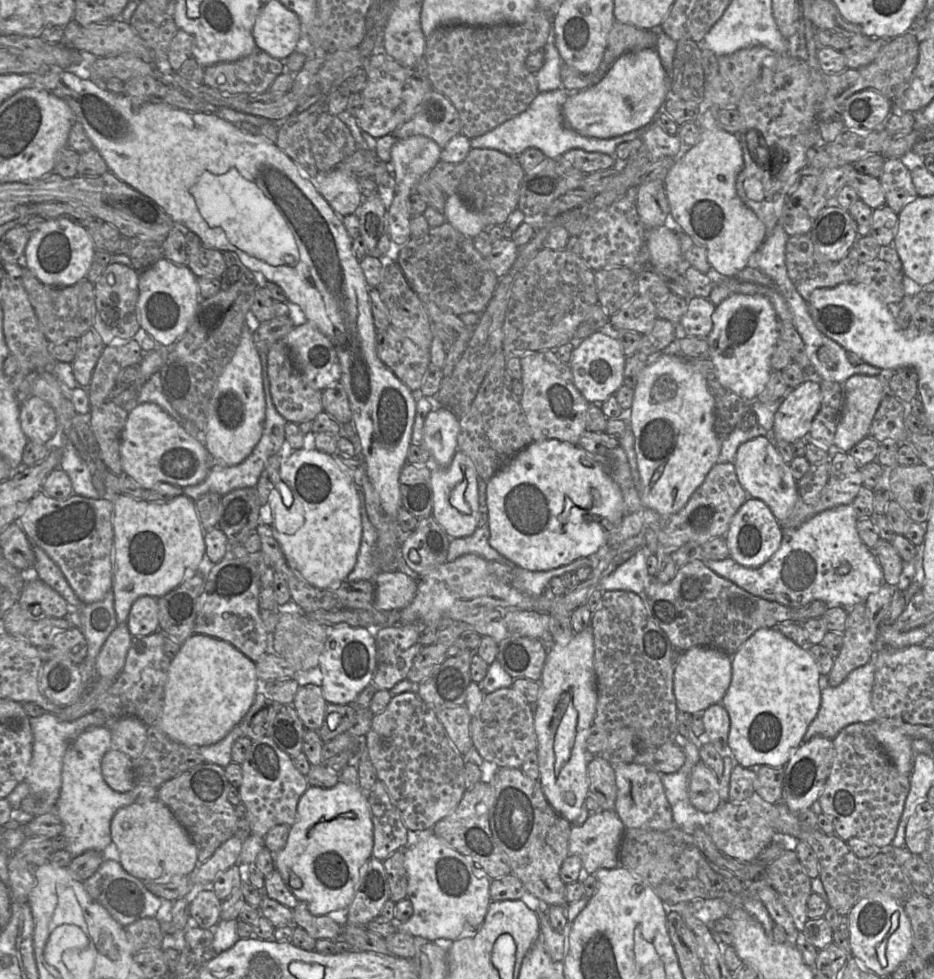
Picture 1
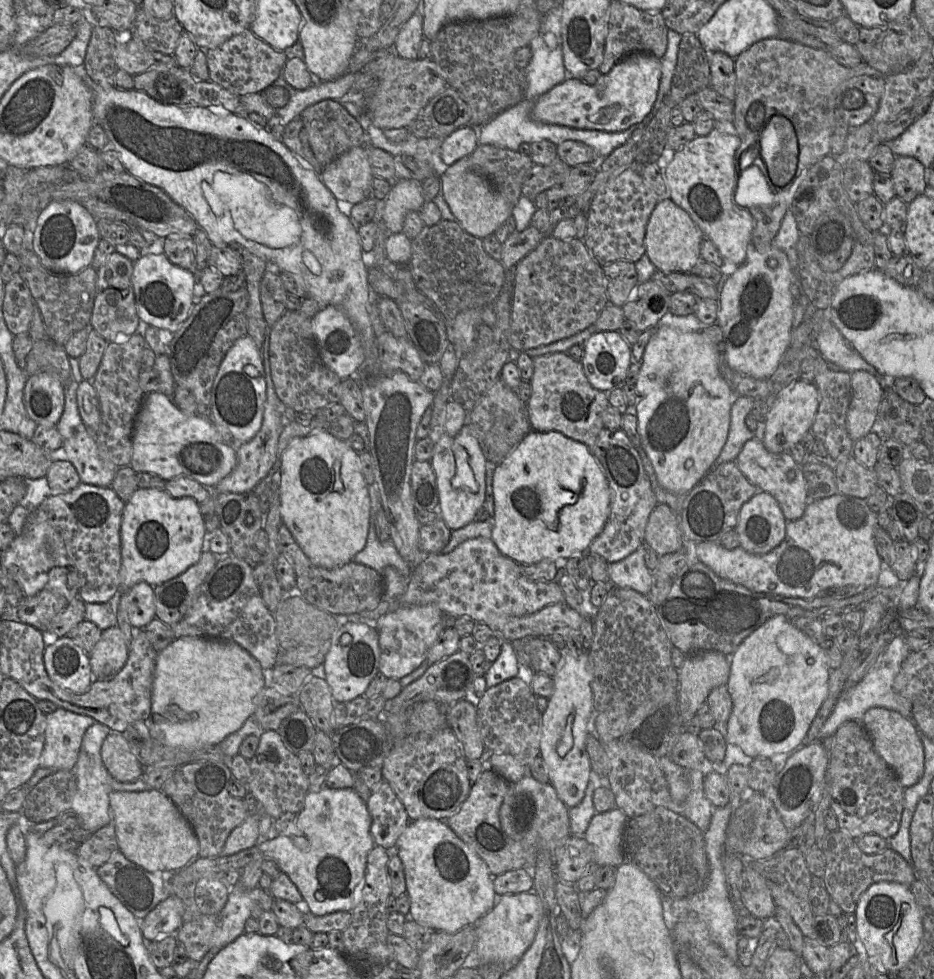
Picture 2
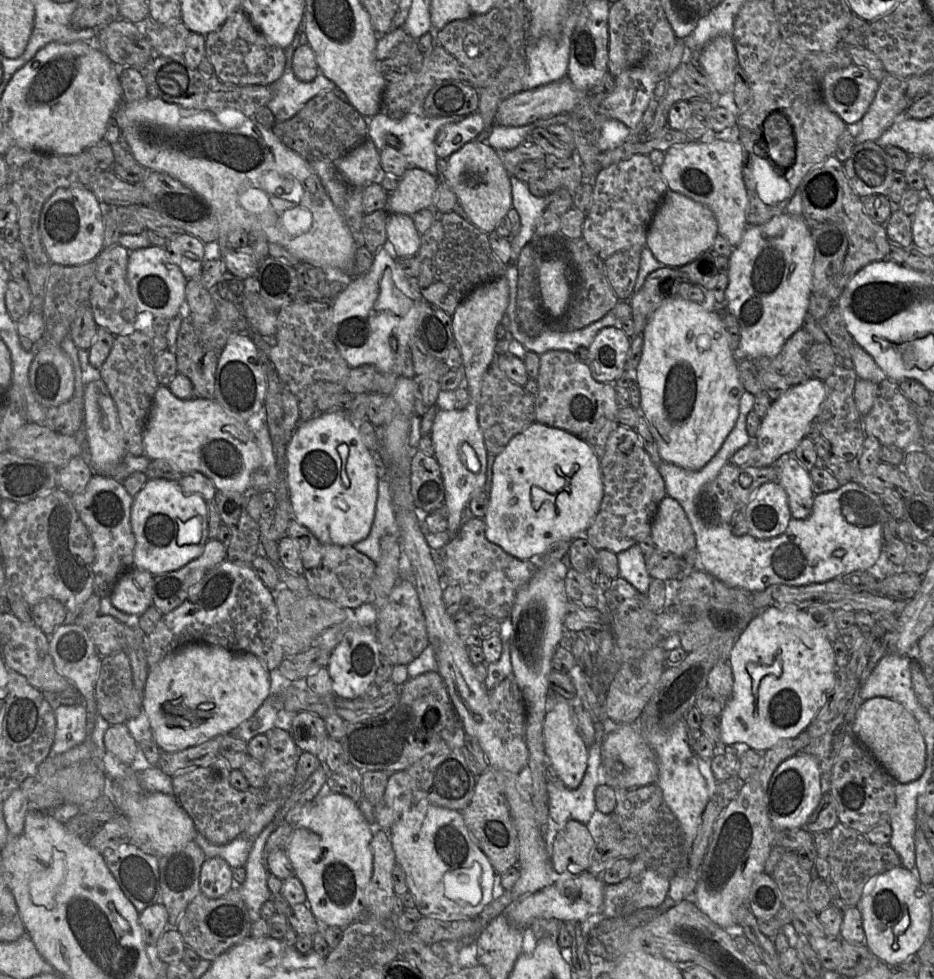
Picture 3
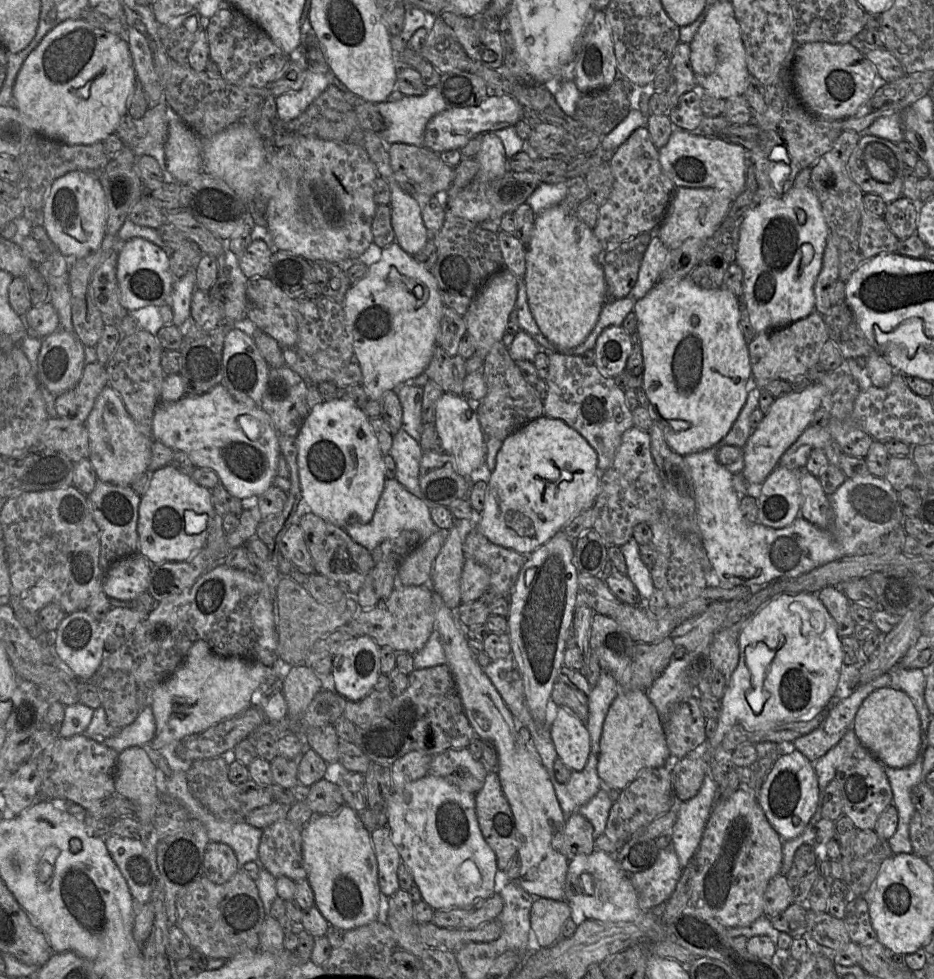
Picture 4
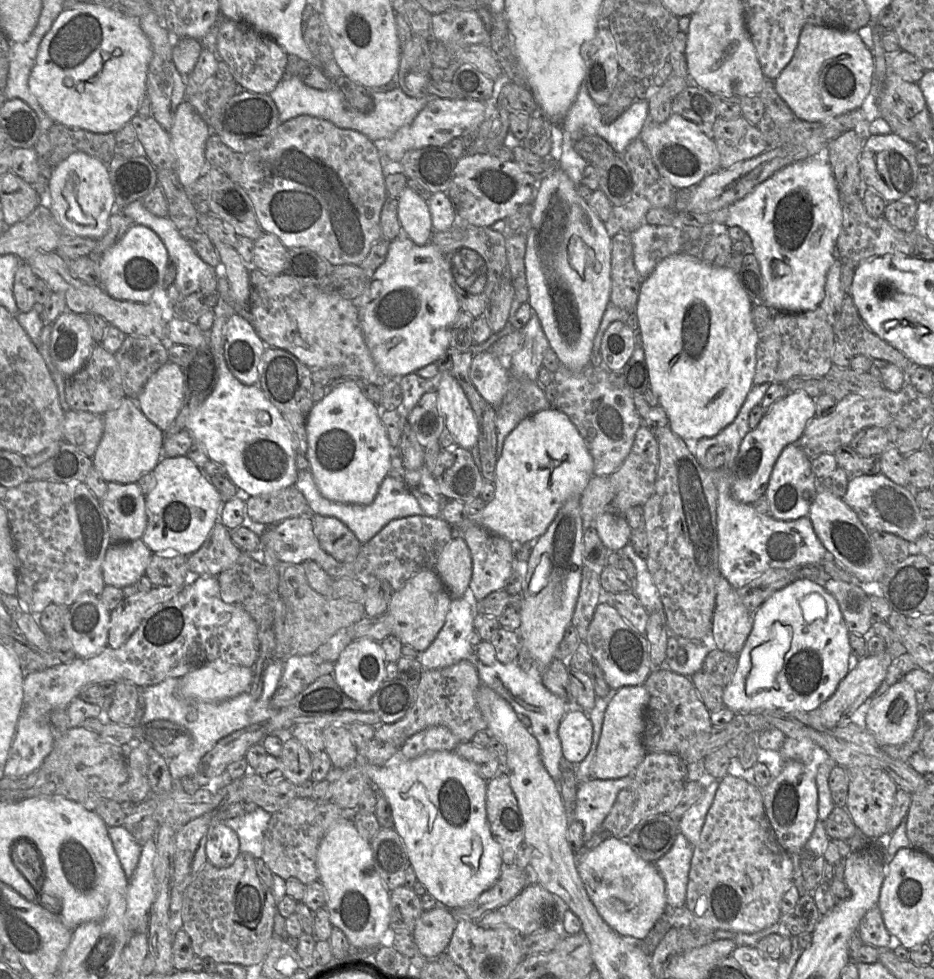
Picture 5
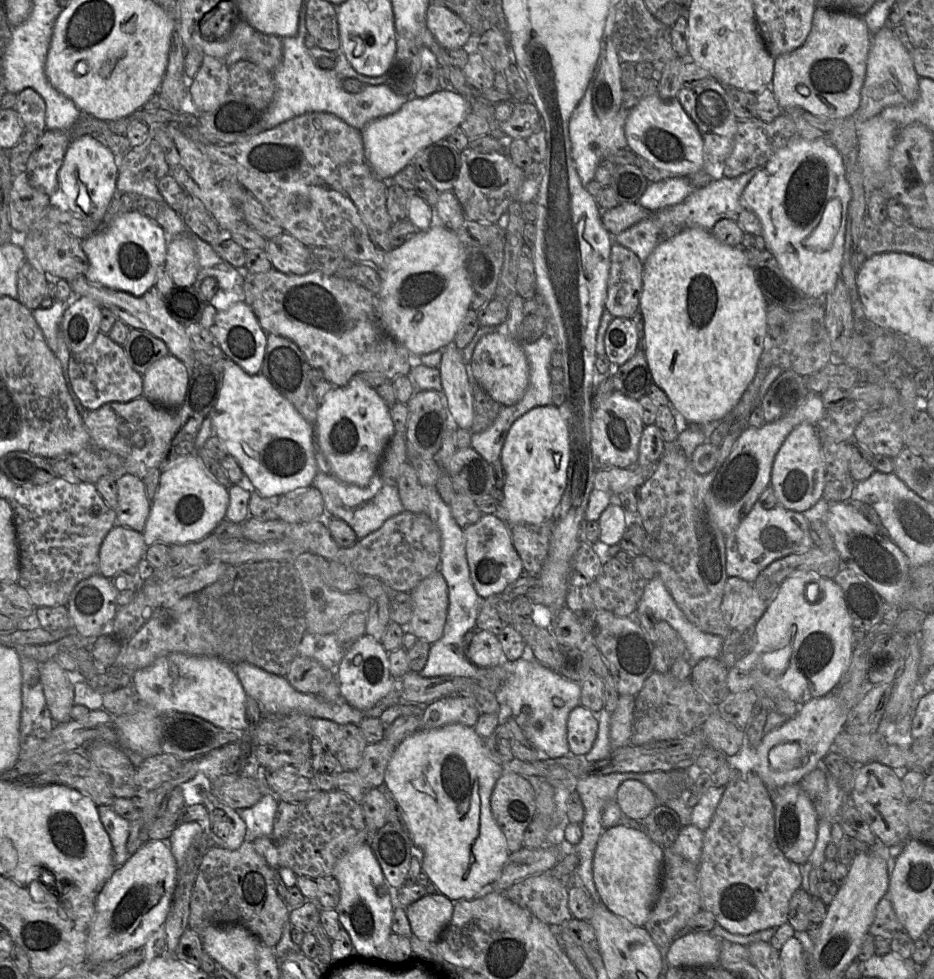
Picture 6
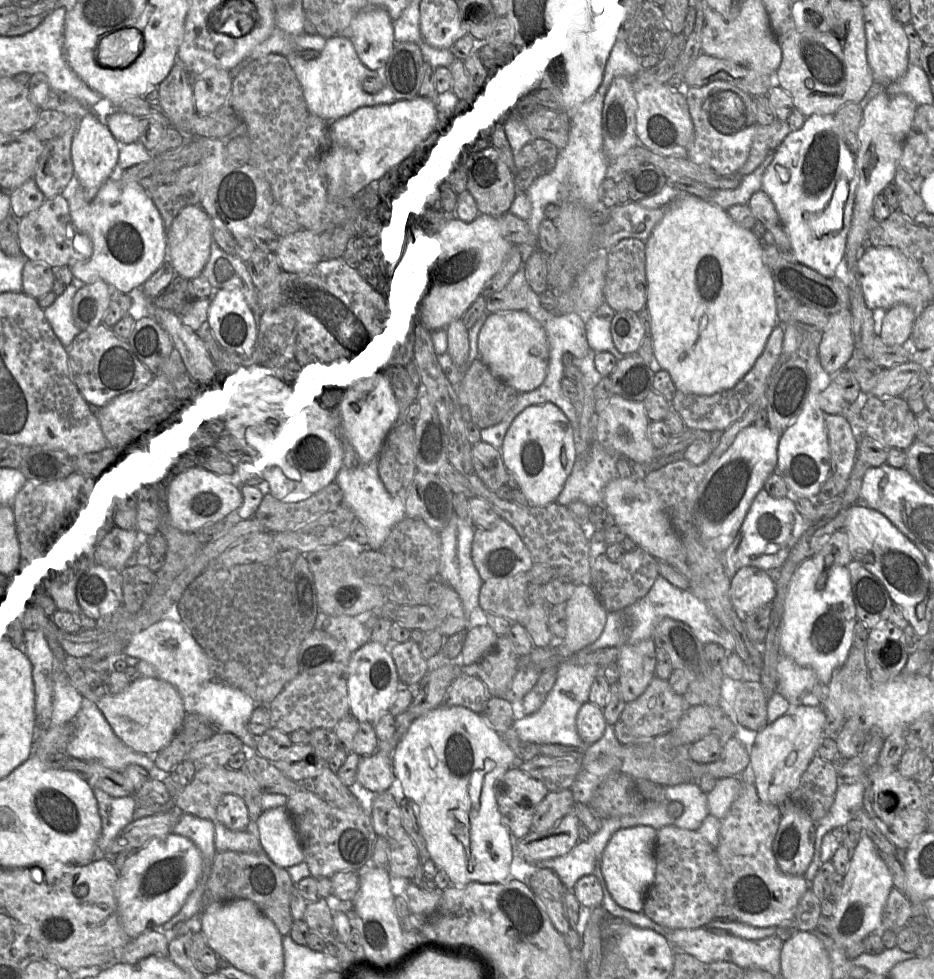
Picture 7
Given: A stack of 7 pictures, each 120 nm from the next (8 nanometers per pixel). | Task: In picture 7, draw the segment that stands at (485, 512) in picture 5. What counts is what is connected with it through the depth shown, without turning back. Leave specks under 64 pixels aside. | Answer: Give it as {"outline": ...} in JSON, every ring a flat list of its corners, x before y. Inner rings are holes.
{"outline":[[551,402,528,406,507,430,501,454,518,488,534,506,556,502,577,460,571,422]]}

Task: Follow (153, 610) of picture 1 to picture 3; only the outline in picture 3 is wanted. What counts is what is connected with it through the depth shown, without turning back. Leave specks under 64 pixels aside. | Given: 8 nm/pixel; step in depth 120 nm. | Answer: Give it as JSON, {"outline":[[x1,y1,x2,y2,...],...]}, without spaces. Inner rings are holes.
{"outline":[[133,566,118,578,109,598,118,610,140,616,153,604,152,590,153,575]]}

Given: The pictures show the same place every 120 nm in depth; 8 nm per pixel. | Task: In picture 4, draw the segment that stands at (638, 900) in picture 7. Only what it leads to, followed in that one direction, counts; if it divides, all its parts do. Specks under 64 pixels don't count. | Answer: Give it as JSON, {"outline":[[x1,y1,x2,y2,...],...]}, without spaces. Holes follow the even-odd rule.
{"outline":[[594,850,569,861,564,885,565,901,572,909,572,916,602,922,630,922,643,914,637,893,626,873,613,855]]}

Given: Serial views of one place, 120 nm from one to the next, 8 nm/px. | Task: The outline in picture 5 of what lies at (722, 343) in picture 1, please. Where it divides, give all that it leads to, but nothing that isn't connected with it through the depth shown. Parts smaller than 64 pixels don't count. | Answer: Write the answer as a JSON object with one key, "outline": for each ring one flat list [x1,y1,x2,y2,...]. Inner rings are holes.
{"outline":[[811,158,782,168,752,192,733,204,705,214,672,208,654,208,646,214,646,224,691,225,724,224,739,226,751,238,753,254,757,258,764,280,763,300,774,311,802,312,815,309,825,295,826,275,837,258,836,242,842,226,842,207,837,183,825,160]]}

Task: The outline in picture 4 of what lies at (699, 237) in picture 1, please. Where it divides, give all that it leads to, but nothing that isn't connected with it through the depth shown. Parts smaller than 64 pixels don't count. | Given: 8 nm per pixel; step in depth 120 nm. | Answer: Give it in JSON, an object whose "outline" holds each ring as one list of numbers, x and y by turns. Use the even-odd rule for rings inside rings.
{"outline":[[675,128,668,143,659,149,659,162,676,187,714,188,734,201,745,185,745,151,743,146,717,137]]}

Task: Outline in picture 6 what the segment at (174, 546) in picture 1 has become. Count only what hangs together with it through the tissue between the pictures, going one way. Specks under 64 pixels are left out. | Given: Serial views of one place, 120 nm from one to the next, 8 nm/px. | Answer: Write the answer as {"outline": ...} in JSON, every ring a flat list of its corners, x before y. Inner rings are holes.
{"outline":[[197,454,183,456,173,467,161,472,159,486,142,533,147,548,155,543,171,546,202,540,212,534,225,518,228,503,228,488,206,474]]}

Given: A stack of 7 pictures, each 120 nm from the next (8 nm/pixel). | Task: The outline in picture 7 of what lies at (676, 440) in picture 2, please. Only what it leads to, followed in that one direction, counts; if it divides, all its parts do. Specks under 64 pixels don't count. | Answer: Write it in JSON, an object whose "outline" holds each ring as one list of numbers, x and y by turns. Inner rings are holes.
{"outline":[[680,194,667,207,662,220,646,241,647,306,651,315,651,332,656,364,667,370,677,390,711,395,734,387,753,367,773,329,780,323,775,301,775,287,769,269,762,260,761,242,751,230,737,225,726,210,692,194]]}

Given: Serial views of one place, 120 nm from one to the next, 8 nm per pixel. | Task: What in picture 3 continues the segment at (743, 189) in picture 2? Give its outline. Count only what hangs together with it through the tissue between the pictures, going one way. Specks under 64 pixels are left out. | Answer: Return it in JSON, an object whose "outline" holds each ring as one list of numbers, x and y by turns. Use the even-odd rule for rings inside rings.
{"outline":[[767,159,754,160,752,179,757,195,765,204,774,205,786,199,789,185,774,172]]}

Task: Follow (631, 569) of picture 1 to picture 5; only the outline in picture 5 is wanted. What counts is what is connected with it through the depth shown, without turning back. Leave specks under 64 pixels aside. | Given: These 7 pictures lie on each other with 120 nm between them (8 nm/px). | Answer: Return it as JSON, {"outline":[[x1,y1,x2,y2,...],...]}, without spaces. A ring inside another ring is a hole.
{"outline":[[630,542,626,543,617,553,627,556,632,561,636,569,636,575,633,580,634,592,647,612,649,614,663,612,663,604,648,570,646,560,636,554]]}

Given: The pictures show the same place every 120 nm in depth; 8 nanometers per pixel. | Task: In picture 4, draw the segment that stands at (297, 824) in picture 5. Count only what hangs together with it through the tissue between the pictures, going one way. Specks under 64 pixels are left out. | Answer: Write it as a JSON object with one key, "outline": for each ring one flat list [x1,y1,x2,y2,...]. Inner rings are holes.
{"outline":[[287,819,266,827,259,846,260,865,276,878,285,876,295,882,307,879,301,832,302,828]]}

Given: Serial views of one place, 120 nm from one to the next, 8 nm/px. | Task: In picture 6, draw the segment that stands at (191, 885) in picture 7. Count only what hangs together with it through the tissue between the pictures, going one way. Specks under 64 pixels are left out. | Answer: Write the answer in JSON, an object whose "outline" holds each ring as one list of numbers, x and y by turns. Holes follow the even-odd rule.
{"outline":[[150,840,127,862,116,868,111,878,100,890,95,901,95,912,87,936,87,963,110,961,128,951,141,948,167,918,176,888,179,870,168,841]]}

